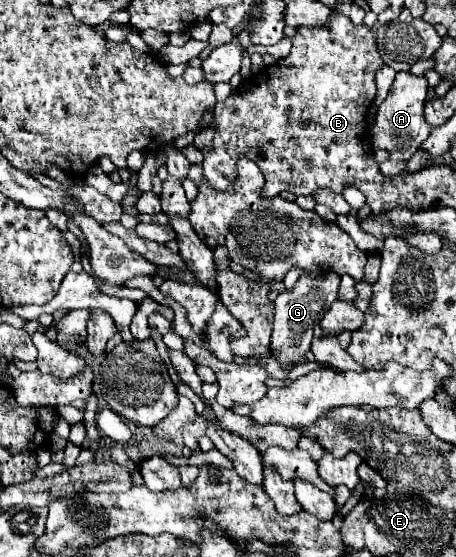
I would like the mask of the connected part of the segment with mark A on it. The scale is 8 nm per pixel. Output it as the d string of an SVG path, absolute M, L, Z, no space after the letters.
M398 72L386 100L380 104L380 110L376 114L376 124L370 130L372 144L388 150L390 160L394 162L408 162L412 154L420 148L424 138L428 138L428 134L432 132L432 126L428 126L424 118L426 92L428 92L428 82L424 76L414 76L410 72Z

